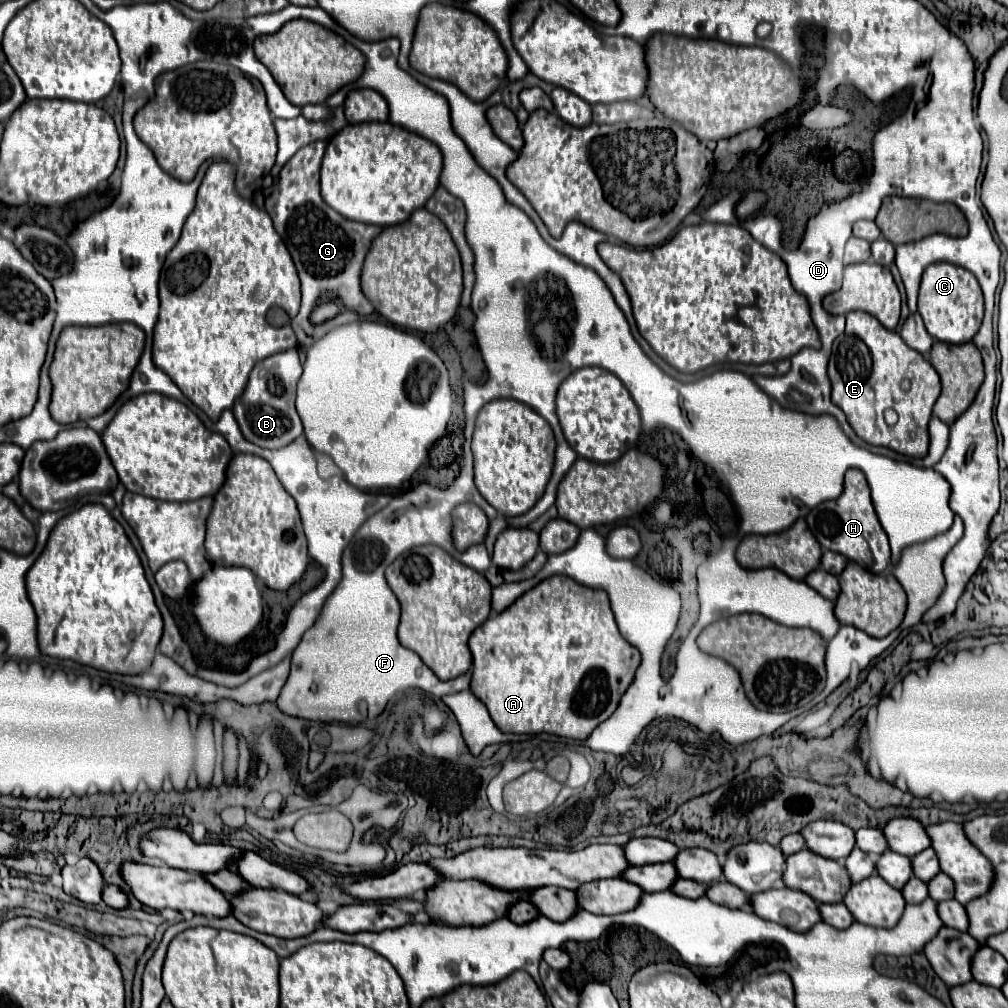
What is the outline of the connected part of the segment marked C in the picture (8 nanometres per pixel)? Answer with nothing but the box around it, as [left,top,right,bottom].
[919,263,983,345]

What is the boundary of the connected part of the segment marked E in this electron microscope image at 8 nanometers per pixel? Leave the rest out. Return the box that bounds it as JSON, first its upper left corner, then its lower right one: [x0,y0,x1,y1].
[829,311,941,457]

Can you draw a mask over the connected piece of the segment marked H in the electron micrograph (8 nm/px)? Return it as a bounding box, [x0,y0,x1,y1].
[807,469,889,573]

